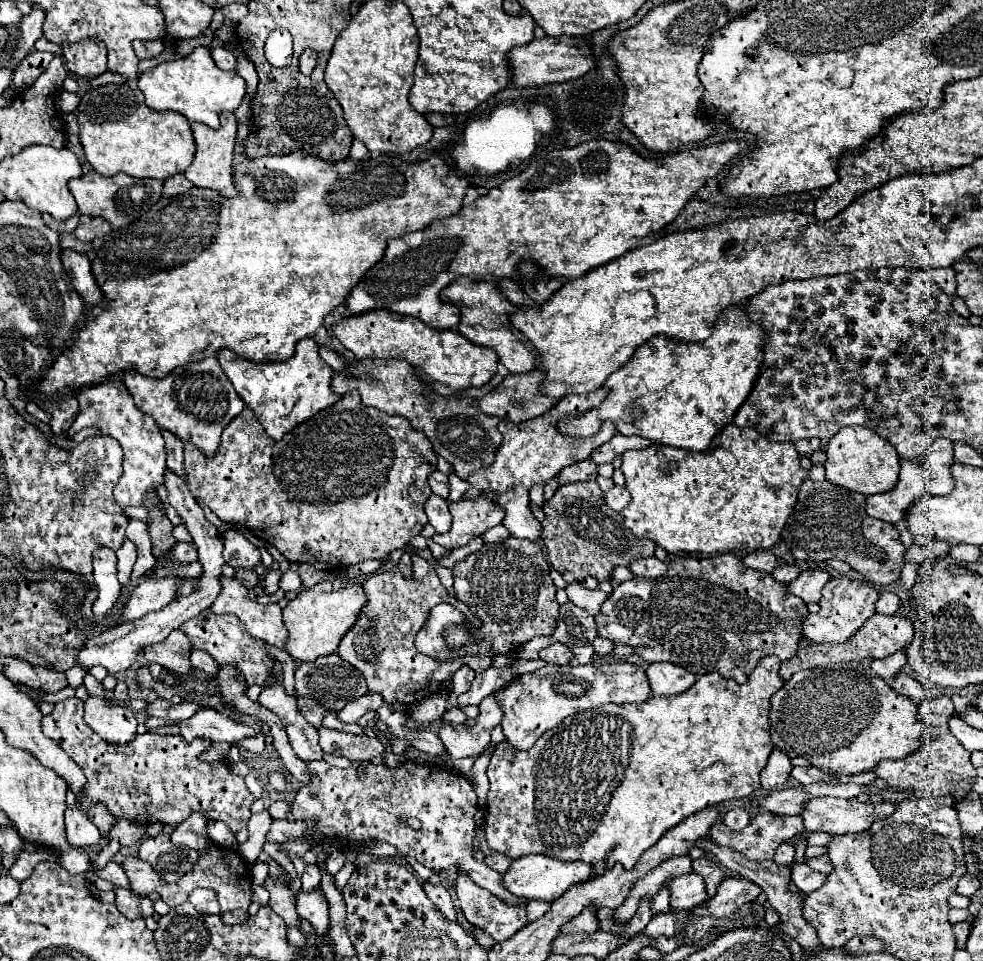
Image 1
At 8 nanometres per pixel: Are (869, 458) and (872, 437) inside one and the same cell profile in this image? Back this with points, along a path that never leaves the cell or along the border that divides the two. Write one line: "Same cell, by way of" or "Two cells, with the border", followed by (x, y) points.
Same cell, by way of (870, 449)

